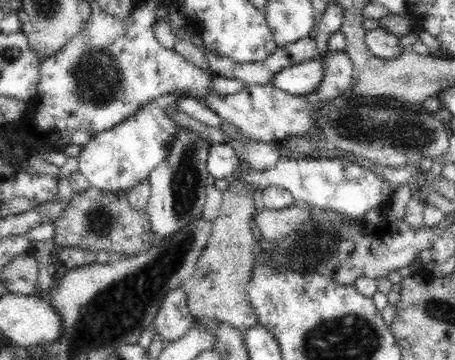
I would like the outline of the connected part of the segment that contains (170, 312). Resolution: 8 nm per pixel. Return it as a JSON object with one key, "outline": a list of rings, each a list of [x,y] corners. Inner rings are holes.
{"outline":[[[180,286],[164,296],[158,313],[153,319],[152,329],[162,335],[163,343],[167,344],[180,339],[195,322],[188,308],[188,296]]]}

